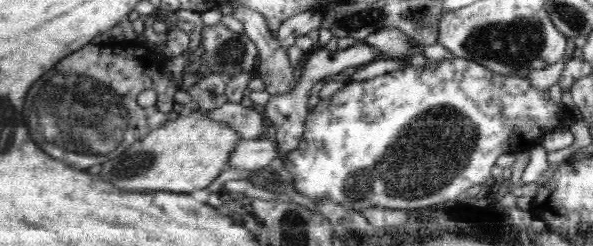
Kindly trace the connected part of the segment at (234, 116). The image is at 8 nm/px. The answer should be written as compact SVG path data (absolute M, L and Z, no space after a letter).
M227 101L223 106L215 108L215 110L202 110L201 108L190 109L185 107L182 111L183 114L190 113L191 111L207 111L211 119L227 123L231 129L237 131L242 138L257 140L263 137L265 132L265 122L263 115L255 110L250 110L249 107L241 105L241 103L234 103Z

